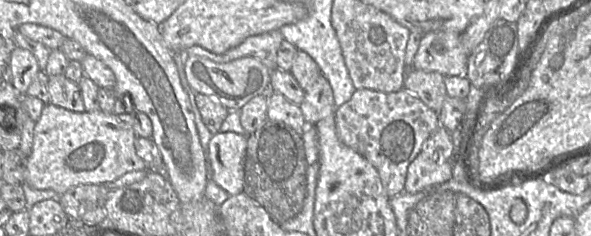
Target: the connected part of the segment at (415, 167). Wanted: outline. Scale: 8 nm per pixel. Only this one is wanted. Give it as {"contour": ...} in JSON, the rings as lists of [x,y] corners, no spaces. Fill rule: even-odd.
{"contour":[[[418,155],[408,166],[404,192],[414,194],[438,186],[452,178],[452,162],[442,165]]]}

